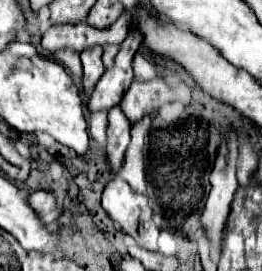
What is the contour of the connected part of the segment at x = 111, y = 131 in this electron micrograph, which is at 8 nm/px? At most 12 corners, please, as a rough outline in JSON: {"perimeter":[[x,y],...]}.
{"perimeter":[[120,106],[108,112],[106,160],[110,174],[120,170],[130,122]]}

